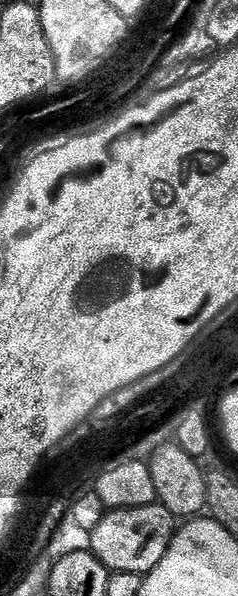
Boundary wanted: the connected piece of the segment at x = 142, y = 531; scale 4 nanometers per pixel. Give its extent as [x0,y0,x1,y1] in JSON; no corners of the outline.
[90,502,177,576]

